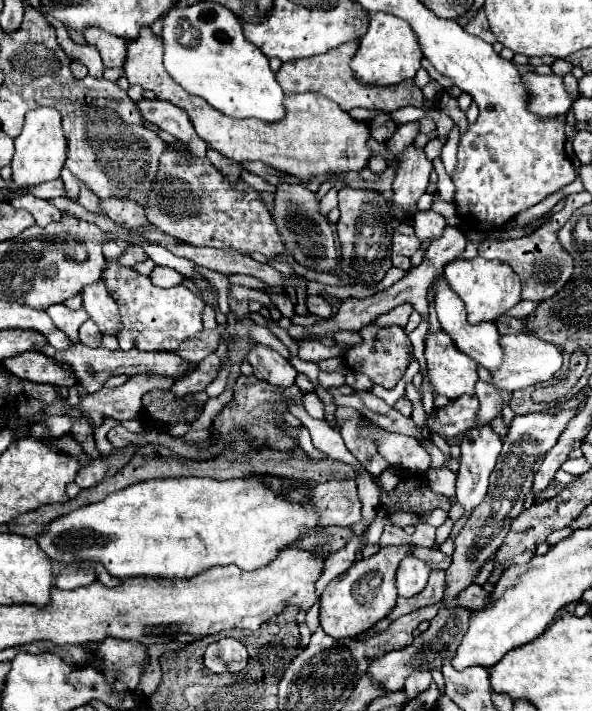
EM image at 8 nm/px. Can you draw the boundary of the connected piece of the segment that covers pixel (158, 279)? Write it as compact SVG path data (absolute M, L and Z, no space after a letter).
M155 267L151 273L151 279L159 287L171 287L171 285L179 285L183 281L183 275L169 267Z

